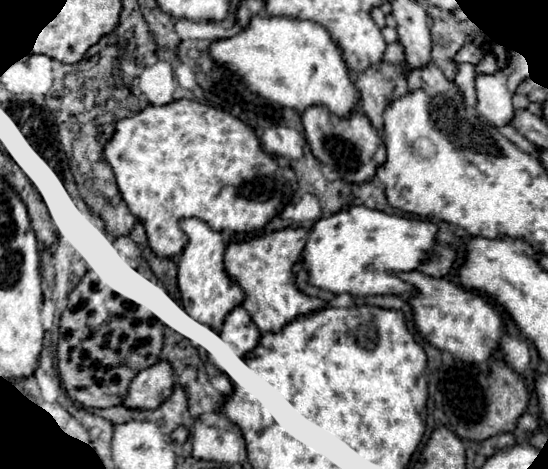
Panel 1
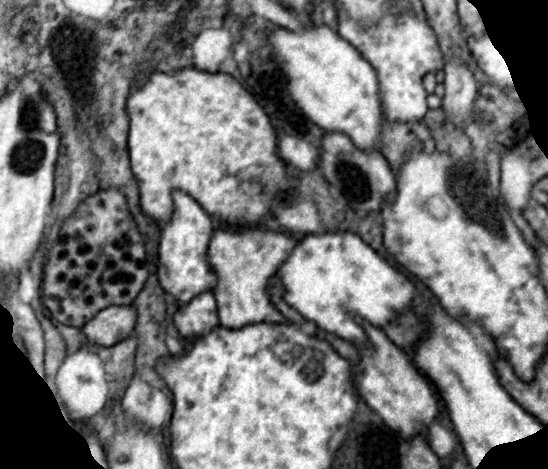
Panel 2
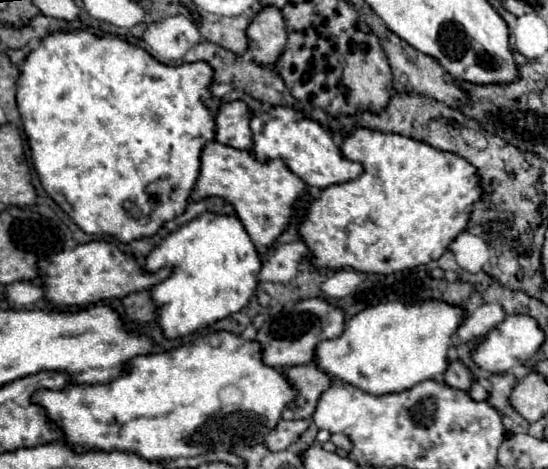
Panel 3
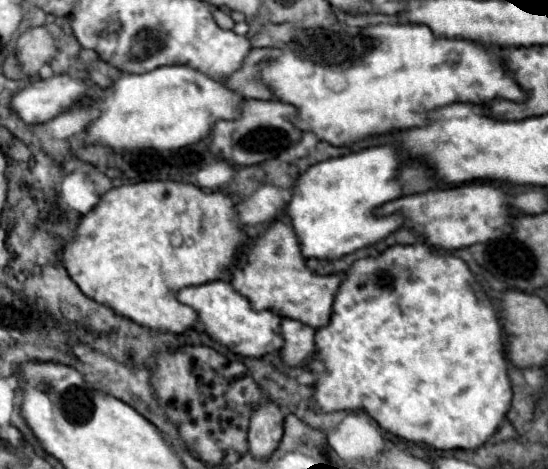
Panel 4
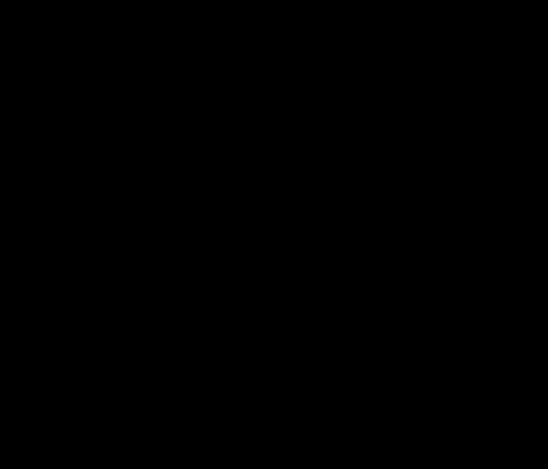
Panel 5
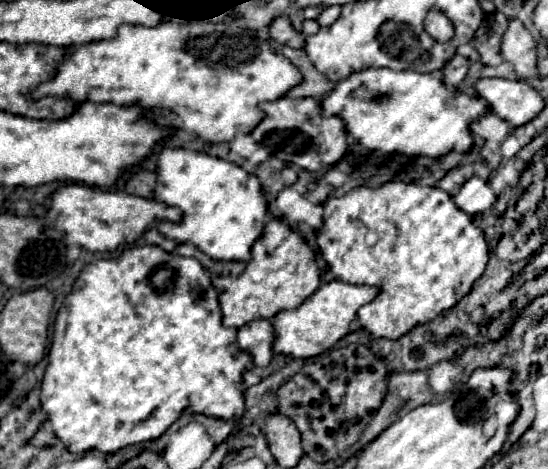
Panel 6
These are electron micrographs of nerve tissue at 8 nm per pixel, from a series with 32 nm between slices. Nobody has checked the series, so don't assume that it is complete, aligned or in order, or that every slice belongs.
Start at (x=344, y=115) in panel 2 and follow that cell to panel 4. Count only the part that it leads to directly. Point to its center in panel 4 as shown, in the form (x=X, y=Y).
(x=173, y=107)

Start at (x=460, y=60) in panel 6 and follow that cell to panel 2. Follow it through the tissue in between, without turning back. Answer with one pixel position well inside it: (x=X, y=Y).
(x=325, y=14)

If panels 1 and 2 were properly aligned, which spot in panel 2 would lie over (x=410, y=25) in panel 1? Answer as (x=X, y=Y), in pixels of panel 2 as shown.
(x=457, y=98)

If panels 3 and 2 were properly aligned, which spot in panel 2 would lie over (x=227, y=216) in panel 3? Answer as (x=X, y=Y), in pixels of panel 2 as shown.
(x=278, y=279)

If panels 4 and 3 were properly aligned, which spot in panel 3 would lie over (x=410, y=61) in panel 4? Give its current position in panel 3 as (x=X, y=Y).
(x=159, y=422)

